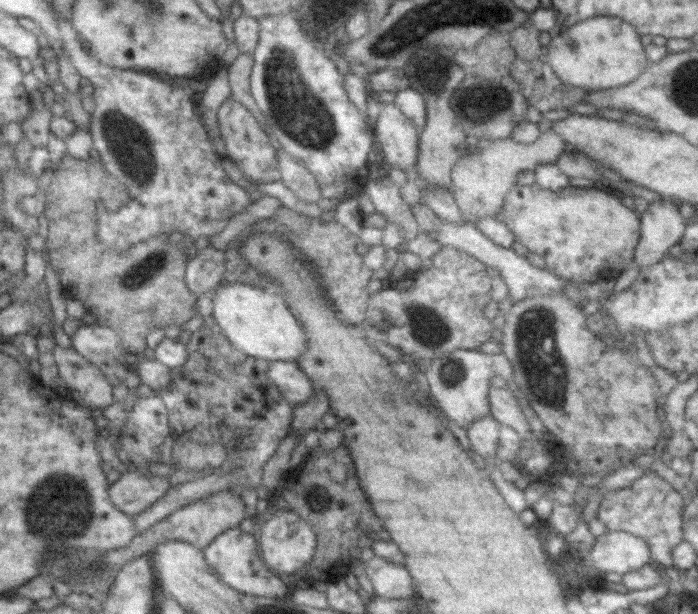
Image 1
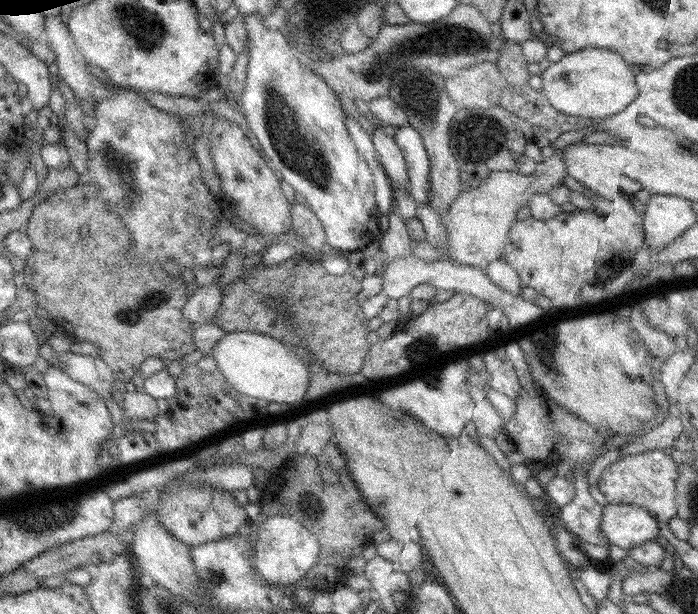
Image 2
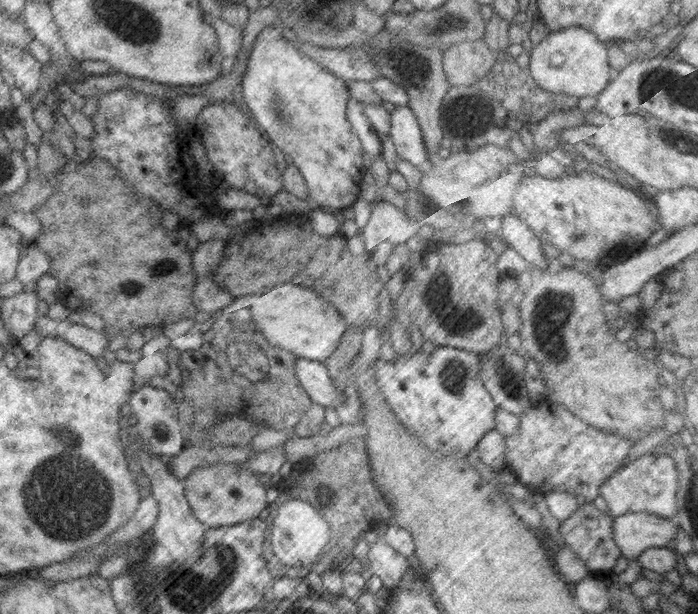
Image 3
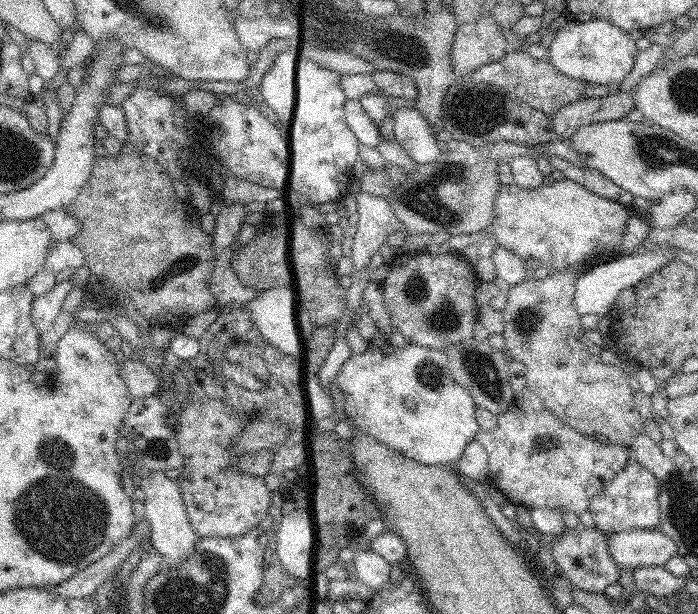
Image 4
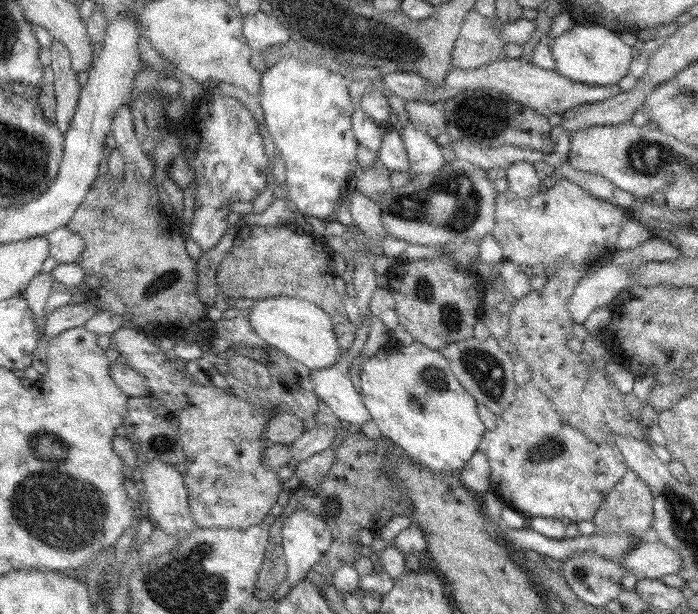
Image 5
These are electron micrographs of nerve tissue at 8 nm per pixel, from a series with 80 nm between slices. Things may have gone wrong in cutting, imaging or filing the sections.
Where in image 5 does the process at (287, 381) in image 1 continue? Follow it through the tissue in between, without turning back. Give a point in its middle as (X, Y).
(334, 387)

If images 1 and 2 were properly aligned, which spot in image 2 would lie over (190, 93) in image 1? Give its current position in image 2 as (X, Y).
(186, 115)

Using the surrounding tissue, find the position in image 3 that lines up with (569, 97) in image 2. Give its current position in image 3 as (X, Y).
(550, 76)

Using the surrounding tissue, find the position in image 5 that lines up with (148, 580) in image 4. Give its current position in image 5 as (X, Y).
(150, 569)

